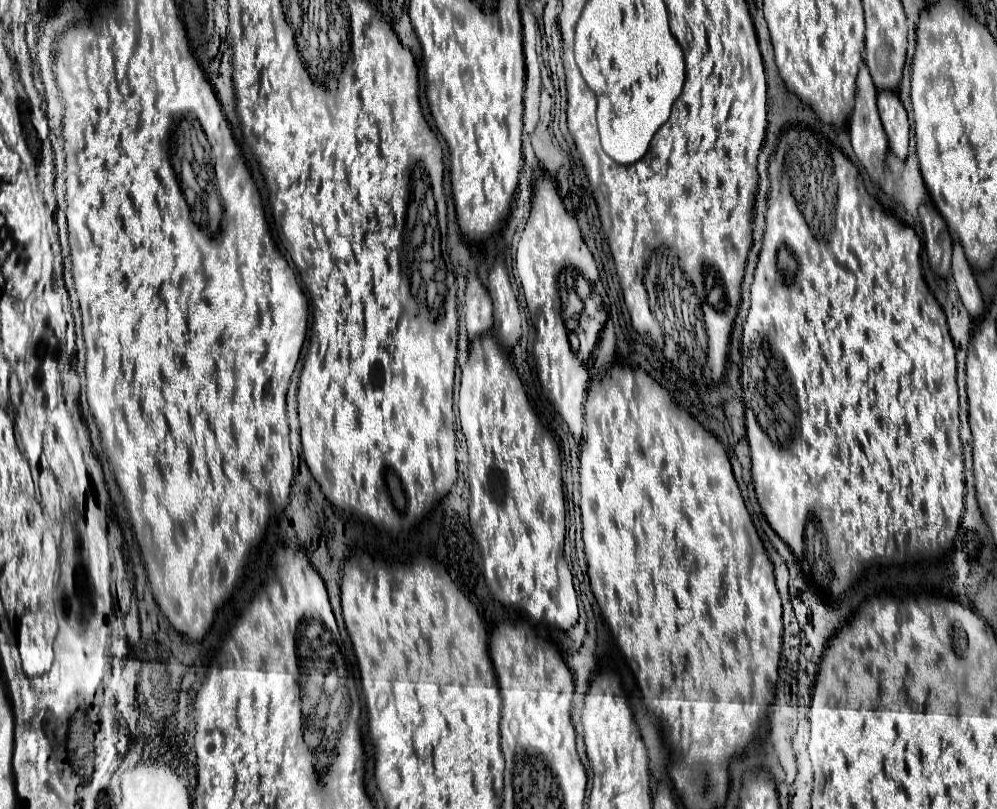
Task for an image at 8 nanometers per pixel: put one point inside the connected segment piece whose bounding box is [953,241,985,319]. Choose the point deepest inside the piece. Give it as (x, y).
(969, 293)

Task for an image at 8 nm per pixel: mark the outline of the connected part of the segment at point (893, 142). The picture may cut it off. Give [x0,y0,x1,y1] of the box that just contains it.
[877,91,909,159]

